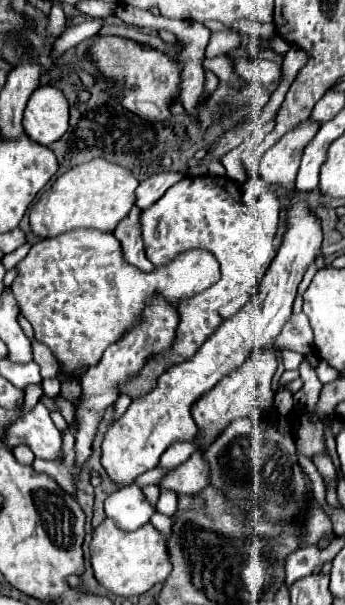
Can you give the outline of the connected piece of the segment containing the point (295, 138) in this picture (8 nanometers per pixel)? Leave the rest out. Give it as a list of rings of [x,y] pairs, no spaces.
[[[307,118],[297,128],[287,132],[287,136],[279,138],[279,142],[267,150],[259,164],[259,174],[269,184],[283,184],[291,188],[299,170],[303,148],[313,140],[317,134],[319,124]]]

